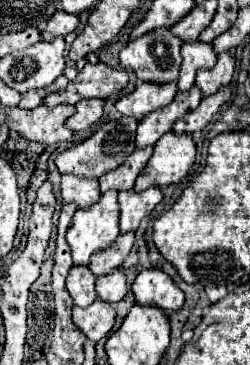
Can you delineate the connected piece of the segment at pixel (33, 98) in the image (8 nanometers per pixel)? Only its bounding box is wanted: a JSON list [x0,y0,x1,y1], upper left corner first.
[20,87,52,109]

